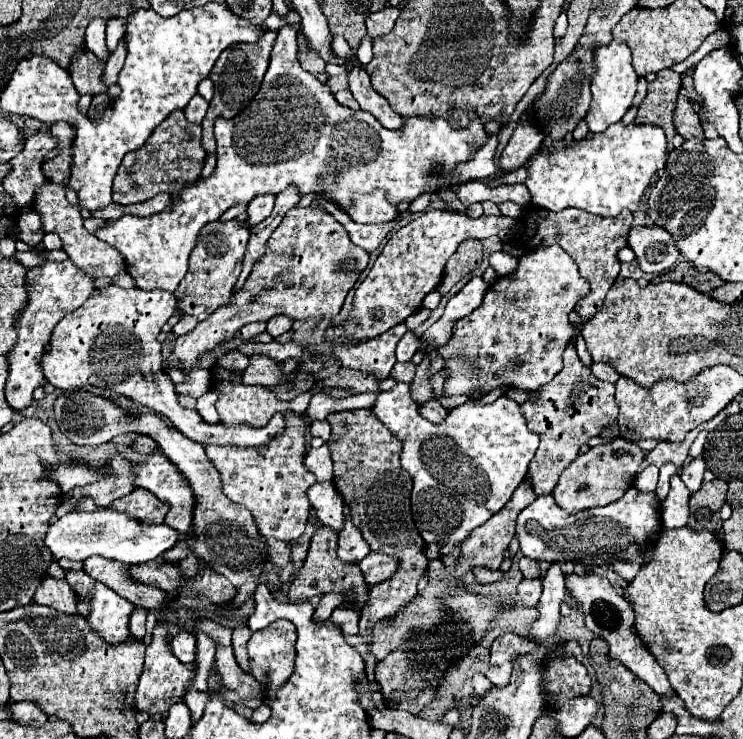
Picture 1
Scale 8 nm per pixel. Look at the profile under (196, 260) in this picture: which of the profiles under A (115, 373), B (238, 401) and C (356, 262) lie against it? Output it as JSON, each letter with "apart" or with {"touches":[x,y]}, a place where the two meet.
{"A":{"touches":[177,301]},"B":"apart","C":{"touches":[217,308]}}

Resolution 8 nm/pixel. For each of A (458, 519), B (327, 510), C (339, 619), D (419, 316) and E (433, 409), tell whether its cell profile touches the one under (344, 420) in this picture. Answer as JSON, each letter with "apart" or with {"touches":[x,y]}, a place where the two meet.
{"A":{"touches":[405,470]},"B":{"touches":[338,492]},"C":{"touches":[358,622]},"D":"apart","E":"apart"}

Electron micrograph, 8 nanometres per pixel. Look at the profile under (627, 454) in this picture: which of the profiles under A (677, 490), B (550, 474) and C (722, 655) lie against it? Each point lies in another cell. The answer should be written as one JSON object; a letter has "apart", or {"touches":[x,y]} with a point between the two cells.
{"A":"apart","B":{"touches":[560,472]},"C":"apart"}

